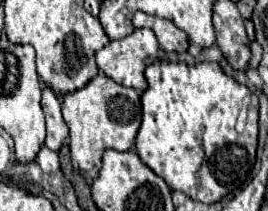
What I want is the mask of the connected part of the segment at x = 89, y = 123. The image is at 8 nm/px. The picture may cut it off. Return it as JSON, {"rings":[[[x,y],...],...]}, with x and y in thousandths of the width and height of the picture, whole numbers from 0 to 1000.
{"rings":[[[373,341],[313,417],[239,455],[231,550],[261,607],[269,787],[306,844],[351,853],[373,815],[381,730],[403,701],[440,720],[478,720],[500,701],[500,664],[530,578],[530,493],[507,427],[448,408]]]}

